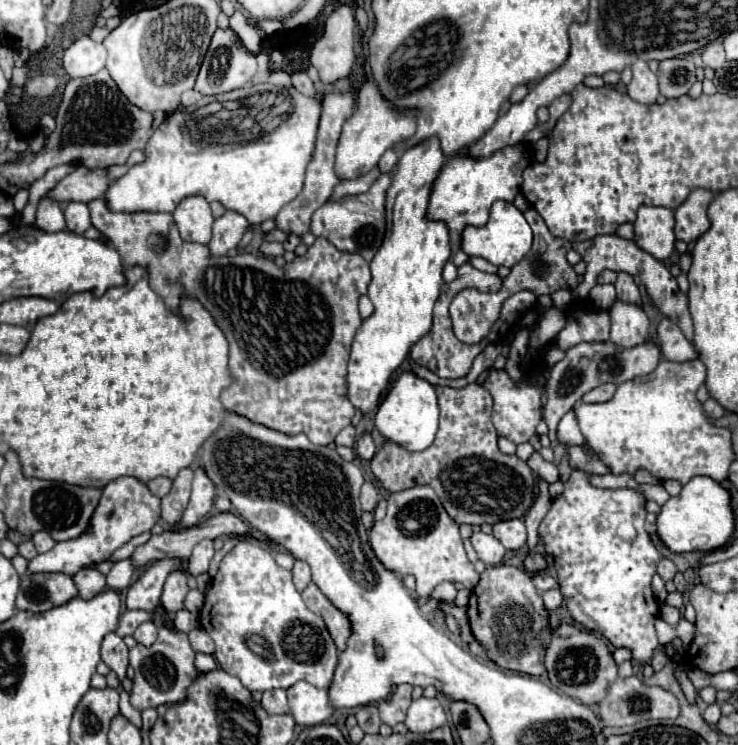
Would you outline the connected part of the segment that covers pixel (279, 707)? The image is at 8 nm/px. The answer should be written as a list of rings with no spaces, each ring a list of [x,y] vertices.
[[[268,690],[268,692],[264,692],[260,704],[268,714],[288,714],[286,690]]]

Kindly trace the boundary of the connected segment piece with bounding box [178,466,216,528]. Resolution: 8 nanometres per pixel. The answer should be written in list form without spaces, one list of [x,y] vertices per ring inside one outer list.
[[[198,466],[194,470],[192,496],[190,496],[190,502],[184,510],[182,520],[178,522],[178,526],[190,528],[190,526],[196,526],[198,522],[202,522],[208,516],[208,512],[214,504],[214,496],[216,496],[216,486],[212,484],[208,474],[204,472],[204,466]]]

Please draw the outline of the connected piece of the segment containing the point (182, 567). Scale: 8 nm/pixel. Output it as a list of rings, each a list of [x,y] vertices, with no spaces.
[[[162,558],[150,562],[142,576],[128,588],[126,606],[128,610],[146,610],[154,612],[160,604],[162,586],[166,582],[166,576],[172,572],[188,572],[188,560],[180,558]]]

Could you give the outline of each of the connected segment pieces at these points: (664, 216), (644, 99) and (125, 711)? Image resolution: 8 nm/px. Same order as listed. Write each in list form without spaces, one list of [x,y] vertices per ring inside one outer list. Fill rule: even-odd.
[[[640,206],[634,222],[634,242],[656,260],[666,260],[674,250],[674,212],[670,208]]]
[[[644,60],[632,64],[632,82],[628,84],[628,96],[640,104],[654,104],[658,98],[658,78]]]
[[[120,690],[120,714],[124,718],[128,718],[136,728],[142,726],[142,720],[140,720],[140,710],[136,710],[130,700],[128,700],[128,694],[124,690]]]

